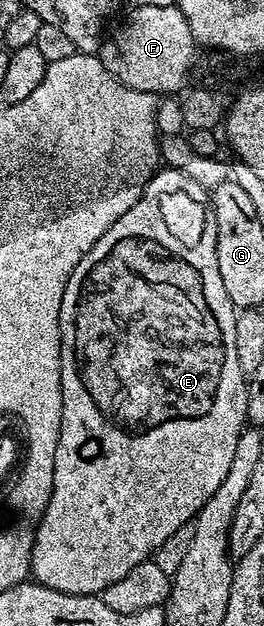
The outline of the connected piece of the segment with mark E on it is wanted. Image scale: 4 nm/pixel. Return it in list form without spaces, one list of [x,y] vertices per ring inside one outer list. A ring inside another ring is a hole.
[[[158,169],[145,185],[139,200],[135,200],[135,204],[127,208],[127,212],[123,212],[123,216],[119,216],[119,220],[115,220],[115,224],[111,224],[99,240],[95,240],[95,248],[79,260],[63,292],[63,304],[59,308],[63,416],[59,444],[55,448],[55,480],[51,500],[33,537],[29,565],[32,581],[64,594],[100,595],[107,584],[115,584],[115,580],[127,576],[135,564],[150,561],[159,544],[173,535],[181,521],[196,518],[199,508],[211,500],[211,495],[227,477],[227,468],[231,468],[231,460],[235,456],[235,444],[239,444],[239,436],[247,426],[247,376],[239,372],[239,360],[235,356],[237,316],[231,296],[227,296],[227,288],[223,288],[223,276],[219,276],[217,225],[211,209],[210,191],[195,184],[195,180],[183,172]]]

